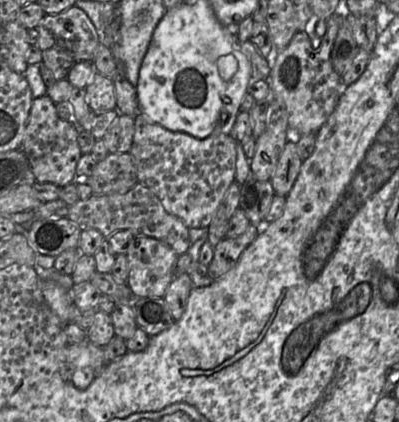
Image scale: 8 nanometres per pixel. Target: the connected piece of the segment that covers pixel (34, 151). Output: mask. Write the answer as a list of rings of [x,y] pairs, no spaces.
[[[45,95],[33,99],[21,150],[27,156],[36,182],[64,187],[76,180],[76,167],[82,156],[78,145],[79,130],[76,123],[63,121],[58,117],[55,103],[50,97]]]

